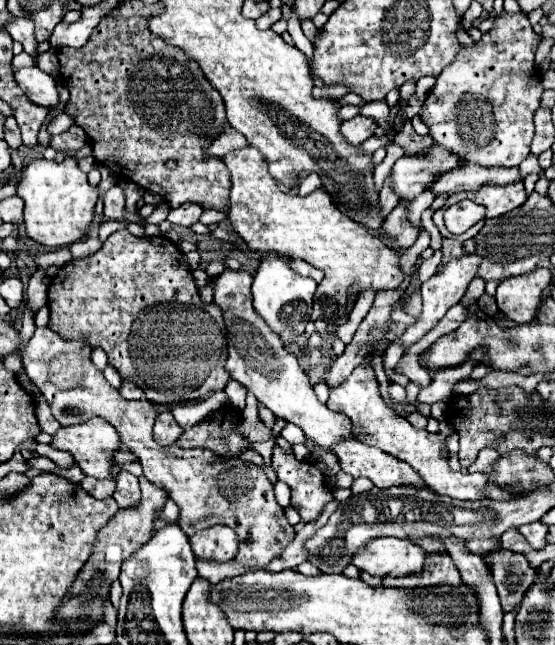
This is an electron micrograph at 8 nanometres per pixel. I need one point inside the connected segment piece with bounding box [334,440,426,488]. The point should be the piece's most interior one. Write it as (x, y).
(357, 459)

